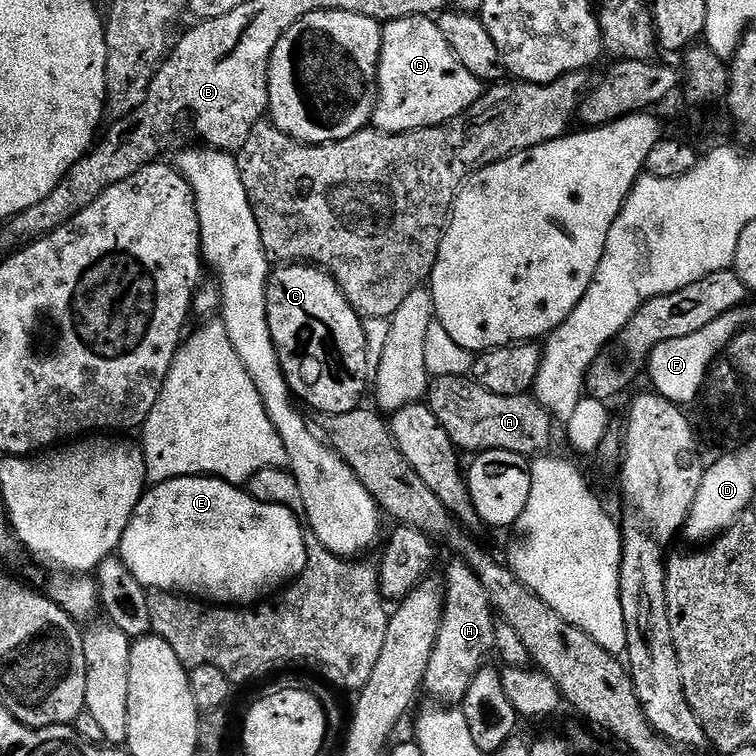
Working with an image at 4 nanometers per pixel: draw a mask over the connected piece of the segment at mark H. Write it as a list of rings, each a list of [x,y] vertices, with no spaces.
[[[459,558],[453,559],[453,561],[453,564],[448,568],[448,573],[444,576],[444,580],[442,579],[444,613],[438,630],[438,638],[434,642],[434,654],[430,654],[430,666],[424,675],[423,687],[425,693],[429,692],[436,699],[436,702],[444,706],[463,705],[464,696],[468,692],[474,674],[478,674],[478,670],[485,667],[487,660],[484,659],[488,655],[493,655],[495,646],[494,626],[498,619],[490,598],[486,594],[486,590],[482,590],[482,582],[478,582],[474,570]]]

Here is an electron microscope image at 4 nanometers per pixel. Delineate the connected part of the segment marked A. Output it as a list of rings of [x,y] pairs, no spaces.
[[[437,376],[428,385],[426,403],[461,453],[506,450],[525,458],[535,458],[551,449],[548,447],[552,444],[554,421],[535,395],[490,394],[490,390],[478,386],[471,378]]]

